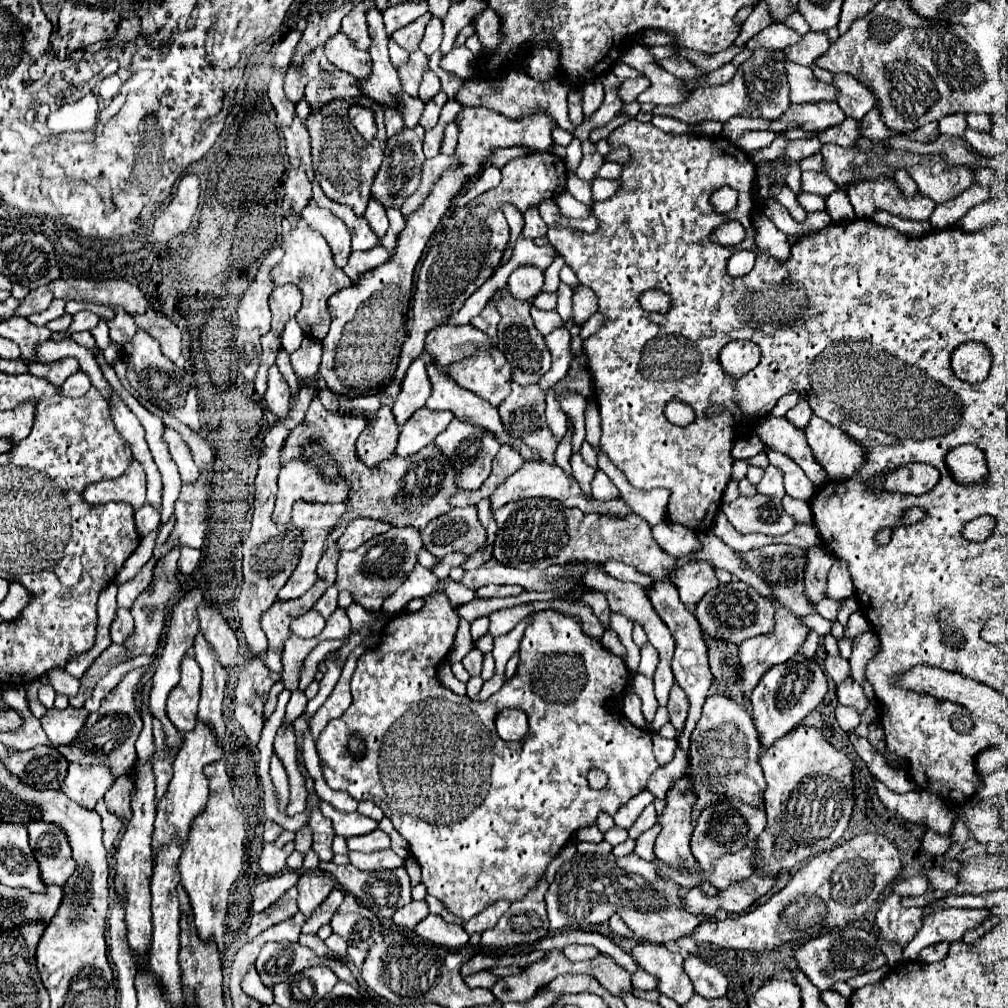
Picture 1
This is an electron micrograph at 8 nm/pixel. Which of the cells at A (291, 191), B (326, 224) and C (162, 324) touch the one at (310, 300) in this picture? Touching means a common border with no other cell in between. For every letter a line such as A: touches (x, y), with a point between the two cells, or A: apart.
A: touches (290, 224)
B: touches (324, 239)
C: apart

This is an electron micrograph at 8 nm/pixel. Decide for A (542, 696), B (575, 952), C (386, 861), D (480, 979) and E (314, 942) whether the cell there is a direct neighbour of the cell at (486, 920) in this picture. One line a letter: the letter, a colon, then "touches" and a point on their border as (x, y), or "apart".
A: touches (487, 907)
B: apart
C: apart
D: apart
E: apart

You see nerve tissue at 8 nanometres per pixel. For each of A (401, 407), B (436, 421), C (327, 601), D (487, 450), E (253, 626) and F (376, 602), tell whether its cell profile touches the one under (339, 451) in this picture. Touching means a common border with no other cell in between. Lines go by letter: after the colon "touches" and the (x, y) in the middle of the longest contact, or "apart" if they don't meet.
A: apart
B: touches (415, 453)
C: apart
D: touches (450, 463)
E: touches (294, 428)
F: touches (407, 526)

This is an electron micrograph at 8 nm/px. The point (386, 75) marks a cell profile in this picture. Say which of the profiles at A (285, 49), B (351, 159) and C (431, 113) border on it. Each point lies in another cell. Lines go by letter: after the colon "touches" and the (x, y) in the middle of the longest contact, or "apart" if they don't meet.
A: apart
B: touches (374, 100)
C: apart

